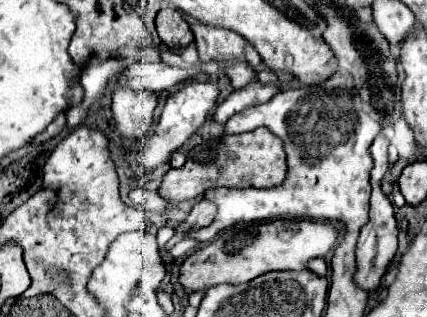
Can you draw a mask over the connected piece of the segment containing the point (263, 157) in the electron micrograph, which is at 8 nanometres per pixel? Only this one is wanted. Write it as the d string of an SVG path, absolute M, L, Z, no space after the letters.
M267 127L239 133L239 135L221 135L205 139L187 153L187 163L179 169L169 169L161 183L159 193L169 201L187 201L205 195L213 187L257 187L269 189L283 183L287 175L287 155L283 143Z

